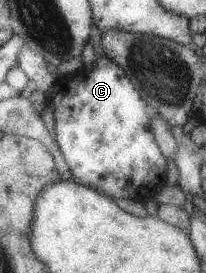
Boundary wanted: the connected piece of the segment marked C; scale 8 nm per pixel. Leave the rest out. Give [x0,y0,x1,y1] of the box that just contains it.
[50,57,166,201]

